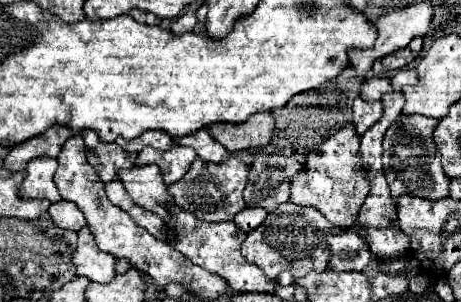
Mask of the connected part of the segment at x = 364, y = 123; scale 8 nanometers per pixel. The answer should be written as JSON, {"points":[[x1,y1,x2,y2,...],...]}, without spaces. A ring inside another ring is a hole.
{"points":[[357,99,353,103,353,125,355,125,355,131,359,135,363,135,371,125,375,125,379,121,381,111,383,111,381,101,367,103,363,99]]}

